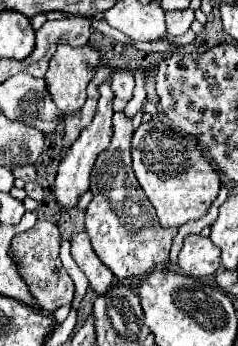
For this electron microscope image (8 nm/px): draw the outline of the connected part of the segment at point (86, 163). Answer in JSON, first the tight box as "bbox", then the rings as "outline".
{"bbox":[53,85,113,211],"outline":[[[103,85],[103,89],[99,89],[99,91],[101,91],[101,97],[99,97],[97,113],[95,113],[91,125],[81,131],[79,139],[67,149],[65,157],[59,163],[59,171],[57,171],[57,177],[55,177],[53,191],[55,191],[55,197],[57,197],[57,205],[63,211],[73,209],[79,203],[79,197],[89,189],[89,177],[91,177],[91,169],[95,165],[95,159],[97,159],[97,155],[103,149],[107,149],[107,143],[109,143],[111,133],[113,133],[113,129],[111,129],[111,117],[113,117],[111,101],[113,101],[113,91],[109,89],[109,85]]]}

